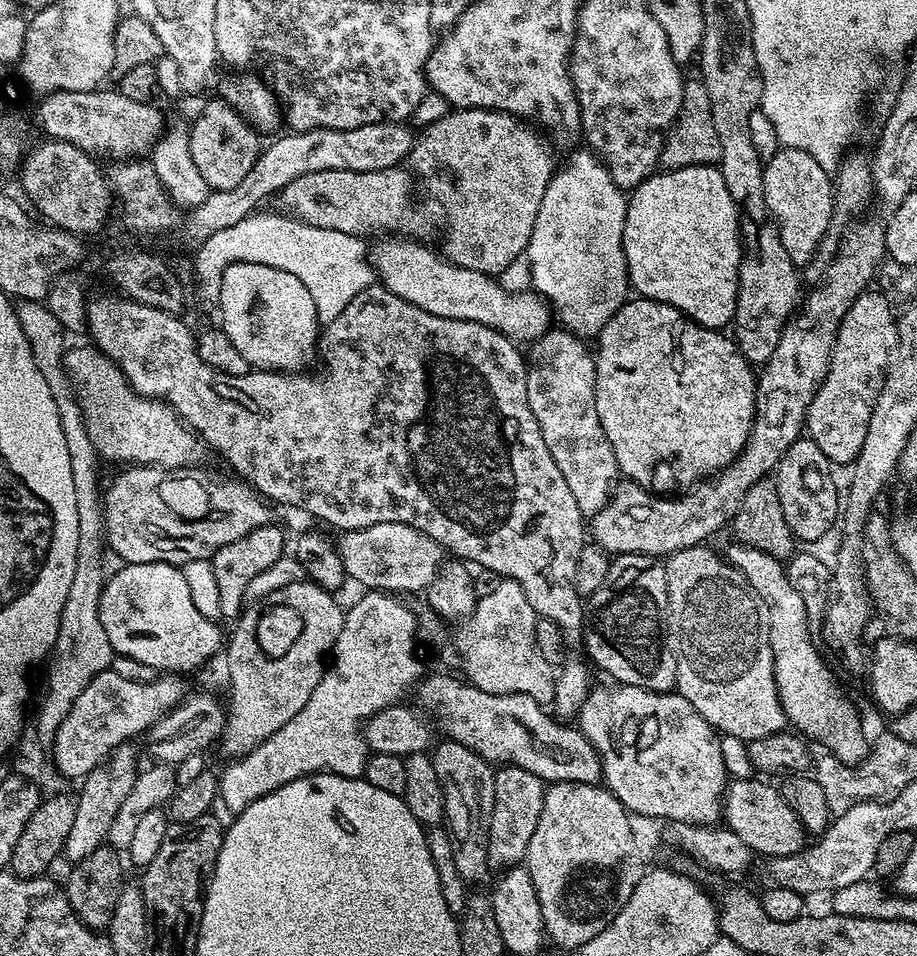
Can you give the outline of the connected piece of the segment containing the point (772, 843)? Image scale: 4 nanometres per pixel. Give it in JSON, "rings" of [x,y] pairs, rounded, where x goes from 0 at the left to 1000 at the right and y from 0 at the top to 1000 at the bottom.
{"rings":[[[799,815],[791,824],[787,834],[788,861],[800,872],[805,872],[805,877],[809,877],[809,881],[814,881],[814,885],[818,885],[826,896],[860,895],[876,890],[879,886],[879,871],[870,851],[866,851],[845,819],[832,820],[824,815]]]}

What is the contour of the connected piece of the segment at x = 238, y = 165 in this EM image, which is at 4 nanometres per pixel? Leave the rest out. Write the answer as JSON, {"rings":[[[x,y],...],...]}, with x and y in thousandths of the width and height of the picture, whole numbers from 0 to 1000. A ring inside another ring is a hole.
{"rings":[[[232,103],[214,121],[214,127],[205,134],[207,162],[212,174],[233,201],[253,199],[268,186],[273,174],[284,164],[286,158],[285,139],[280,138],[265,121],[260,120],[245,105]]]}

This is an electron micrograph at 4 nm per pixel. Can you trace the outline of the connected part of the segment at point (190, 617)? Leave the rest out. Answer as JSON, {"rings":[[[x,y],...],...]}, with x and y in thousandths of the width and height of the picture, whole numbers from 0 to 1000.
{"rings":[[[191,590],[131,592],[113,608],[109,650],[126,686],[146,688],[146,692],[155,692],[155,697],[164,697],[172,705],[207,703],[242,678],[241,654],[216,642],[200,597]]]}

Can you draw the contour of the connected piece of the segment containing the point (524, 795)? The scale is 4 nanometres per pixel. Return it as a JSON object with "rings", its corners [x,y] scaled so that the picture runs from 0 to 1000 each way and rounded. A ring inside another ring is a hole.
{"rings":[[[551,799],[540,804],[539,847],[534,851],[534,885],[532,886],[532,907],[549,910],[564,907],[575,896],[578,877],[582,877],[582,867],[587,856],[591,856],[591,839],[595,818],[569,801]]]}

